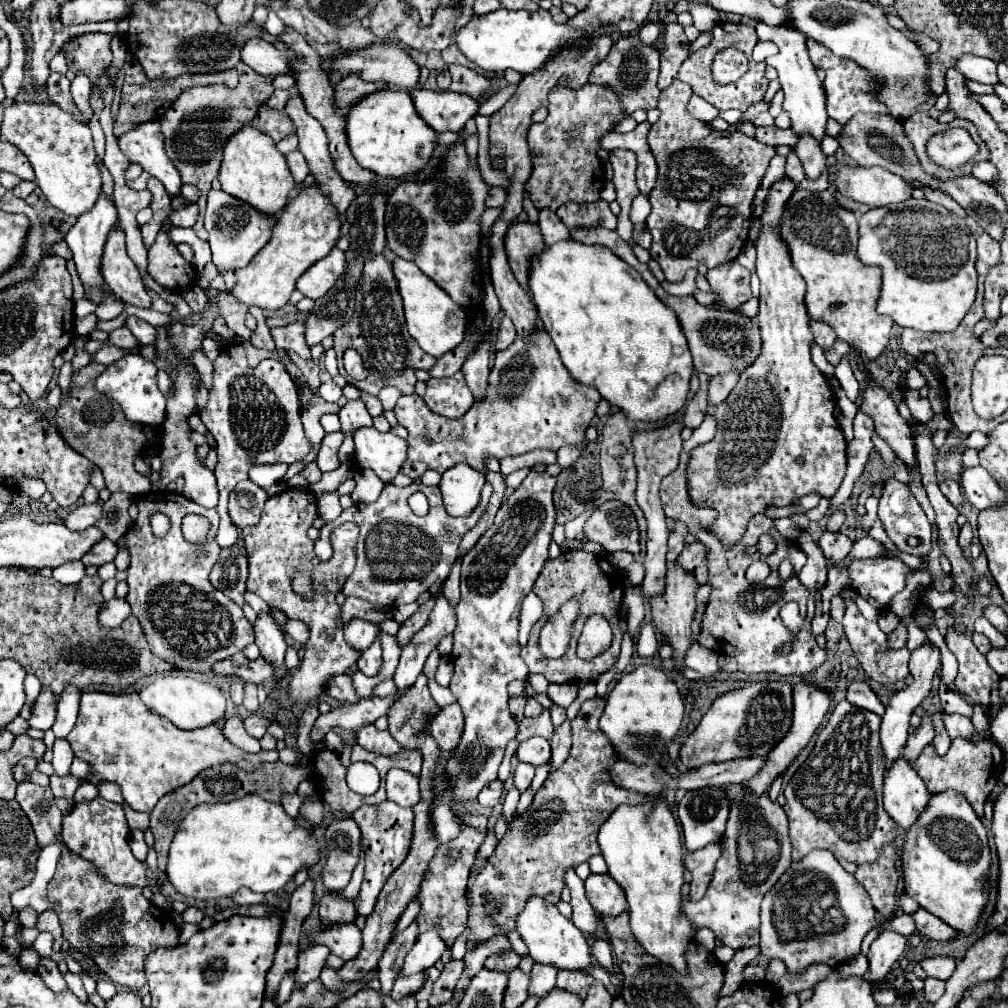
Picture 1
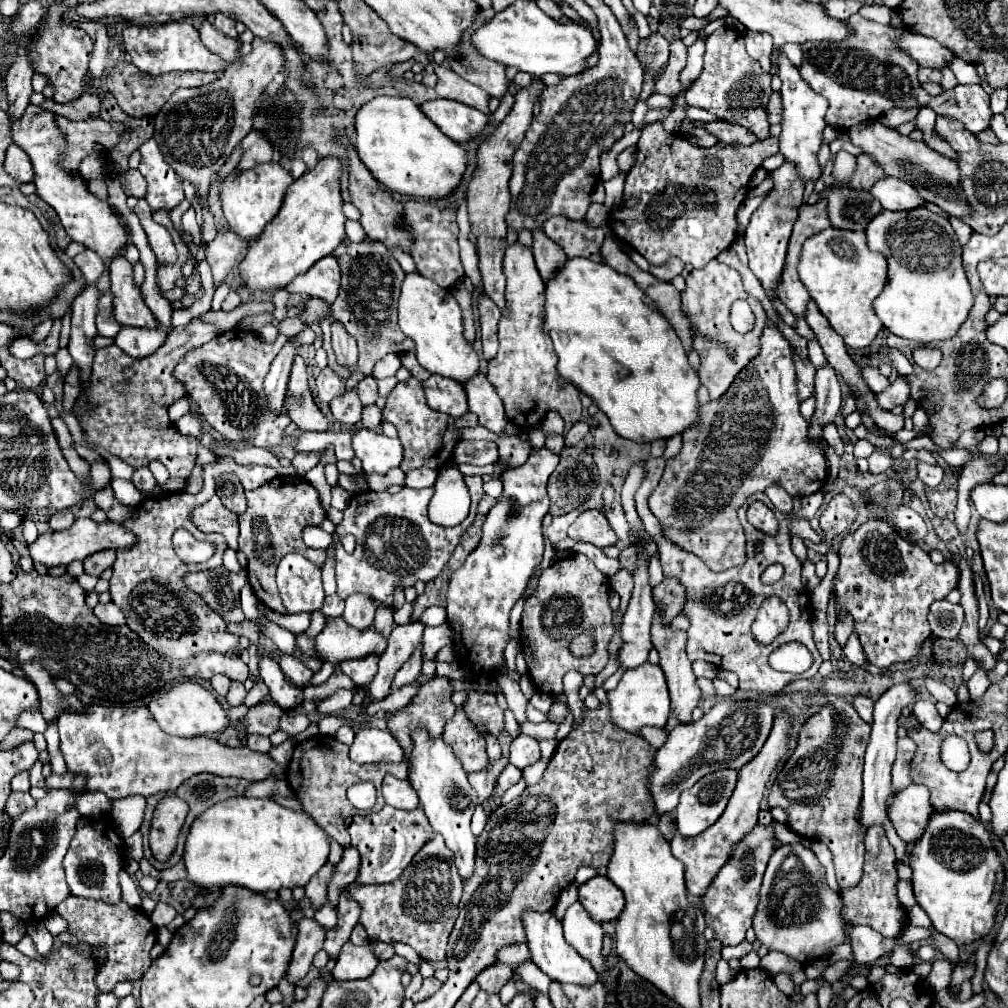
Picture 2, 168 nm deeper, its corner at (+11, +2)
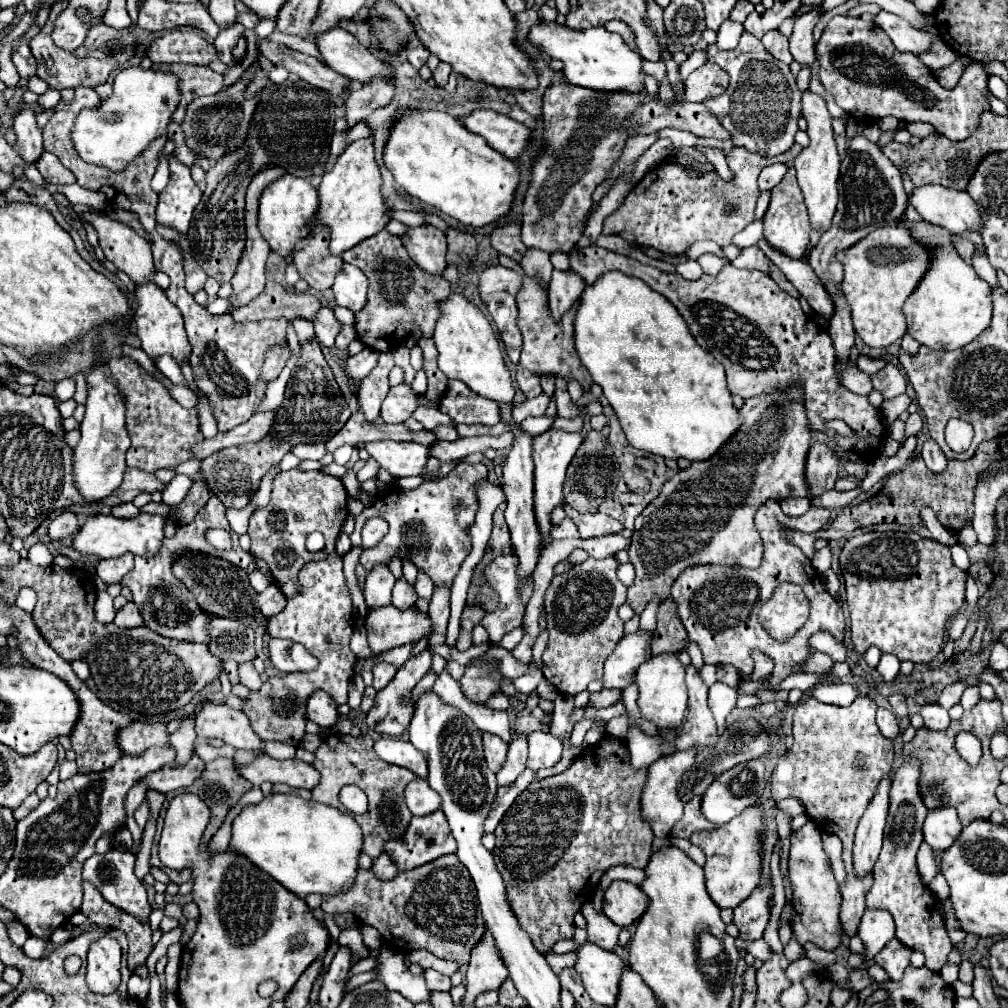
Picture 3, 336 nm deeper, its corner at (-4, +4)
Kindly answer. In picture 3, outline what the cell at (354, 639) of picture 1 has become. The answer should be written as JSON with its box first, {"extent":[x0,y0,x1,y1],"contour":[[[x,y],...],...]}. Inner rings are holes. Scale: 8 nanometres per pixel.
{"extent":[364,564,394,608],"contour":[[[378,564],[368,576],[364,584],[364,596],[366,596],[366,606],[368,608],[380,608],[388,606],[392,598],[392,588],[394,588],[394,576],[388,570],[388,566]]]}

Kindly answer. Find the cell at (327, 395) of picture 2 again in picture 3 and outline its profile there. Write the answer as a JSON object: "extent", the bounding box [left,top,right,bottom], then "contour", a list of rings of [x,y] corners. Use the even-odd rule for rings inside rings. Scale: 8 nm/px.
{"extent":[344,348,378,384],"contour":[[[364,348],[360,354],[350,356],[344,366],[344,374],[346,374],[348,382],[358,384],[362,378],[366,378],[370,374],[370,370],[376,366],[376,362],[378,362],[378,352],[372,352],[370,348]]]}

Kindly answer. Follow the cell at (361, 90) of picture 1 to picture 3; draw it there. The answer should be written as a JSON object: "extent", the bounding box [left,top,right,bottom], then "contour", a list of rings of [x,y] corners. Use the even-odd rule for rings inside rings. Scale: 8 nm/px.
{"extent":[406,38,430,68],"contour":[[[412,38],[412,42],[406,44],[406,60],[412,62],[416,68],[422,68],[428,60],[430,52],[422,46],[422,42],[418,38]]]}

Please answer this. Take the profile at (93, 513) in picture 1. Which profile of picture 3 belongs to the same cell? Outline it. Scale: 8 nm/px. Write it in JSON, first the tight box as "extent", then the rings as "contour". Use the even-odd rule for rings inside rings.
{"extent":[48,512,78,540],"contour":[[[62,512],[60,516],[56,516],[50,526],[48,526],[48,536],[52,540],[60,540],[66,536],[72,536],[78,532],[78,518],[72,512]]]}

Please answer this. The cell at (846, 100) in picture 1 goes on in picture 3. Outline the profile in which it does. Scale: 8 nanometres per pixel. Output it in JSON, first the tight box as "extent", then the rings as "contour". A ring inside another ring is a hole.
{"extent":[816,16,990,140],"contour":[[[834,16],[824,28],[820,44],[816,44],[816,58],[826,92],[846,114],[860,122],[866,116],[872,120],[894,116],[900,122],[930,122],[950,140],[966,140],[978,128],[980,114],[990,110],[984,96],[988,74],[978,62],[966,64],[958,86],[946,90],[918,56],[898,52],[878,24],[866,24],[862,18]]]}

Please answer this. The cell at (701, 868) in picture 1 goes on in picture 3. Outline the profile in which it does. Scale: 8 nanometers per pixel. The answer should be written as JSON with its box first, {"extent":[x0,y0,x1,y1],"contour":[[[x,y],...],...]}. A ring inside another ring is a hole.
{"extent":[690,804,766,908],"contour":[[[754,804],[746,808],[740,816],[730,820],[724,826],[714,830],[694,832],[690,842],[704,850],[706,864],[706,888],[710,898],[720,908],[736,908],[760,882],[762,878],[762,854],[764,854],[764,838],[766,838],[766,824],[764,824],[764,810],[762,806]]]}

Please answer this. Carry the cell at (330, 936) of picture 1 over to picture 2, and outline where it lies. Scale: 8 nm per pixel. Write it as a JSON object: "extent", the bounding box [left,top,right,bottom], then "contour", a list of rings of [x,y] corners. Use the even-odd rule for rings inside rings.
{"extent":[335,942,379,980],"contour":[[[351,942],[345,944],[341,950],[341,958],[335,966],[335,980],[363,980],[369,978],[379,964],[379,958],[373,952],[371,944],[353,946]]]}

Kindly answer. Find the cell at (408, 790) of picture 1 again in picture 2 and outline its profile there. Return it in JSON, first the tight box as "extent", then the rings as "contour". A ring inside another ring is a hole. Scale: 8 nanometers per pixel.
{"extent":[383,774,419,810],"contour":[[[391,774],[385,776],[383,782],[383,798],[389,806],[399,810],[415,810],[419,808],[419,798],[407,780],[397,780]]]}

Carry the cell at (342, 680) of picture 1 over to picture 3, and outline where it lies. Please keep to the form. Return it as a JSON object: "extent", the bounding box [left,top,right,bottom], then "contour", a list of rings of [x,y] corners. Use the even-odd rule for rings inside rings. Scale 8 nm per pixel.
{"extent":[268,638,318,672],"contour":[[[272,638],[268,642],[270,660],[280,672],[310,672],[316,670],[318,660],[298,642]]]}

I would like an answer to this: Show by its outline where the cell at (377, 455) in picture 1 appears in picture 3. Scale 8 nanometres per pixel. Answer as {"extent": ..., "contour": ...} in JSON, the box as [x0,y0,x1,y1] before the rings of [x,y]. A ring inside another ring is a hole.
{"extent":[366,440,428,478],"contour":[[[380,440],[368,442],[366,450],[384,470],[388,470],[396,478],[420,476],[428,460],[428,448],[416,442]]]}

